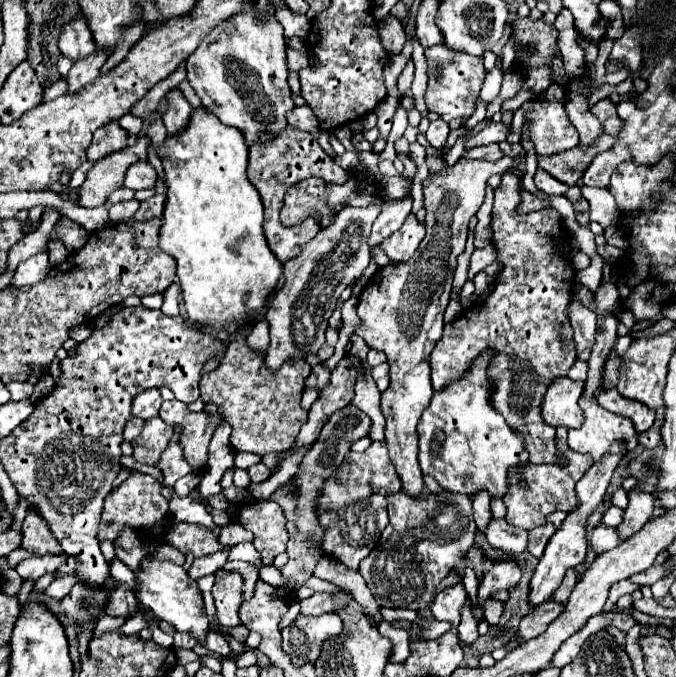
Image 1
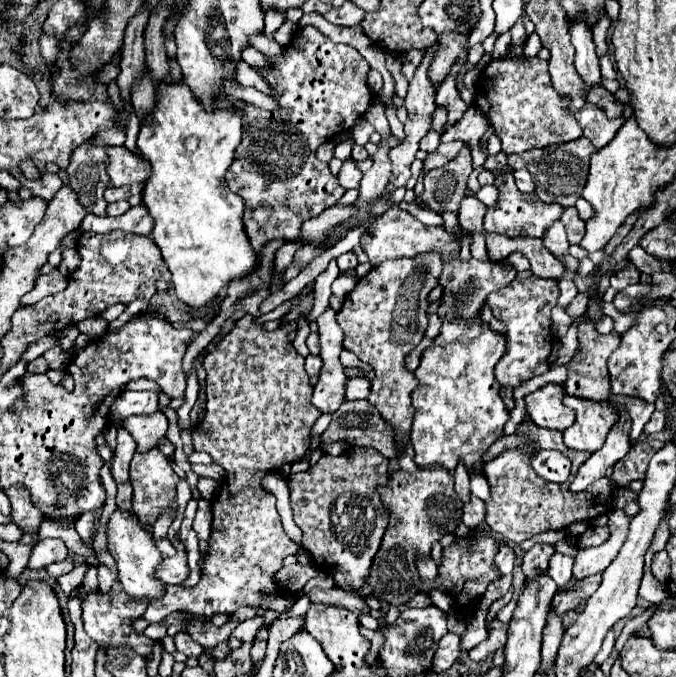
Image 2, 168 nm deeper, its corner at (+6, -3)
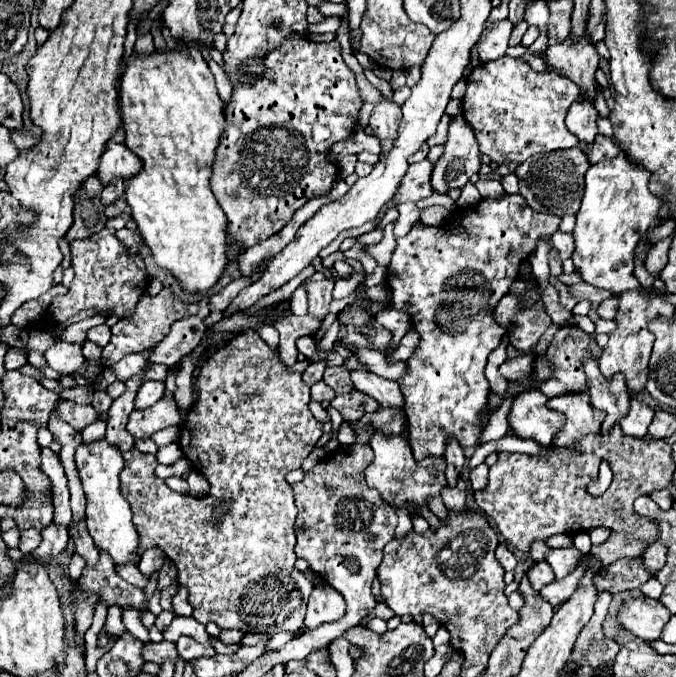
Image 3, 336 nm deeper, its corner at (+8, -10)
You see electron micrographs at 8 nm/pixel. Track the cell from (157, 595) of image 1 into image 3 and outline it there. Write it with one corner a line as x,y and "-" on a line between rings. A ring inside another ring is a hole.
100,439
90,445
78,445
76,465
78,465
78,473
80,473
84,493
88,499
86,525
88,525
88,533
92,535
96,547
100,551
106,551
114,559
116,567
124,563
138,563
140,553
136,551
140,547
140,537
136,535
136,527
132,523
130,505
122,497
122,491
120,491
120,471
124,469
122,455
118,453
116,447

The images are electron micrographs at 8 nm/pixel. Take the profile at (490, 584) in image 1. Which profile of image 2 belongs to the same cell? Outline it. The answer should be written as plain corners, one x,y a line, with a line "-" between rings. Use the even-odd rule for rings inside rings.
500,542
500,552
496,556
496,564
500,566
502,574
510,574
512,566
514,566
514,552
506,542

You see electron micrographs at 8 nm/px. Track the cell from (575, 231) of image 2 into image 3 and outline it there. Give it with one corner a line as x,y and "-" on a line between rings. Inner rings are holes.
556,231
556,235
552,235
552,247
558,249
562,259
568,259
574,251
574,239
572,233
564,233
564,231

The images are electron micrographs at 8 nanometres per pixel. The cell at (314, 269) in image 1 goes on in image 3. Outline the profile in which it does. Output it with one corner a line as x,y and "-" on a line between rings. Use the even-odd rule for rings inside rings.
382,99
382,103
374,107
372,117
370,117
370,127
382,145
382,153
378,157
384,157
388,155
388,151
392,151
392,143
396,141
398,123
400,123
400,107
394,101

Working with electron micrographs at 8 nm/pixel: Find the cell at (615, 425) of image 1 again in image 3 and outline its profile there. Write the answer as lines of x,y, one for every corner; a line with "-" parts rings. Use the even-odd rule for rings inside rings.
570,393
562,397
554,397
548,401
552,411
560,411
566,415
566,425
556,433
554,445
574,447
584,435
598,435
600,425
604,421
604,411
594,409
588,393

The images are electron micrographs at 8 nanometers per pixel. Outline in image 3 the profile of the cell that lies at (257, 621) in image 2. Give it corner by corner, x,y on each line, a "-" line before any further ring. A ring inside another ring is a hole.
226,629
222,630
218,638
224,643
225,645
238,643
245,633
235,630
235,629

